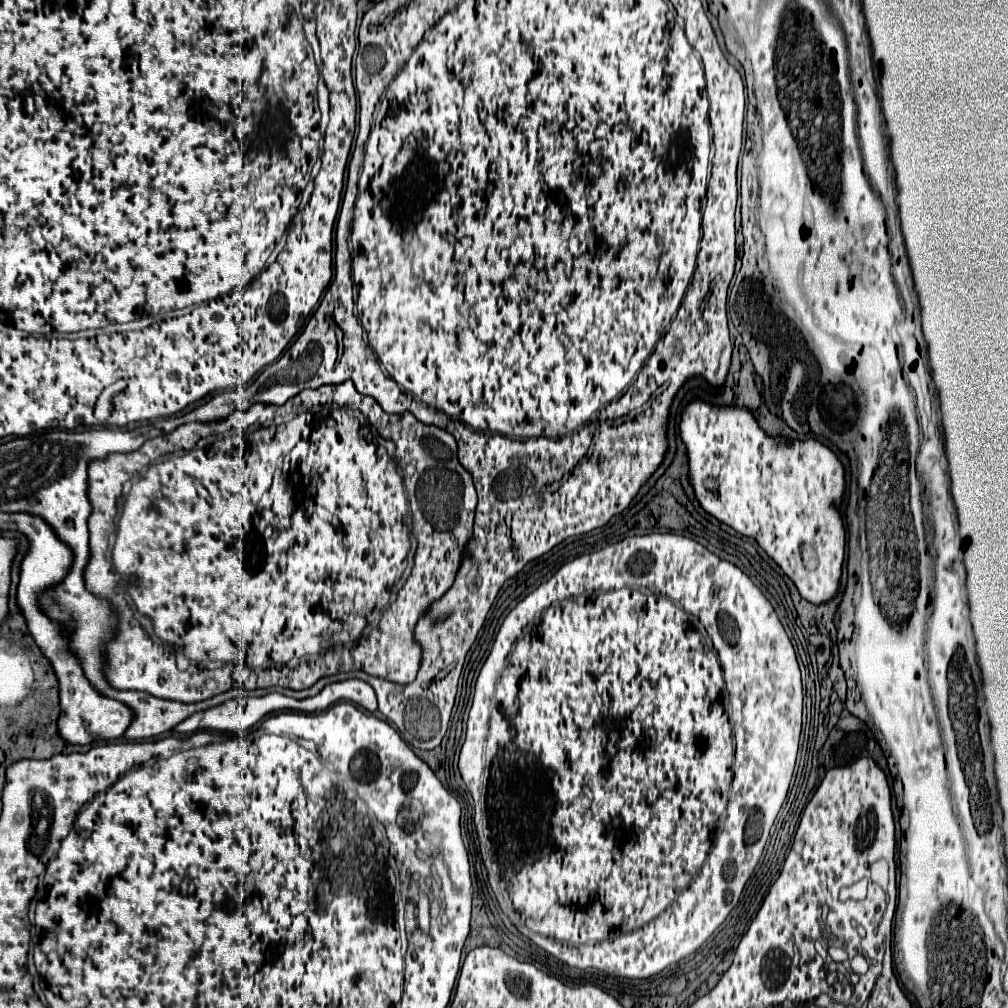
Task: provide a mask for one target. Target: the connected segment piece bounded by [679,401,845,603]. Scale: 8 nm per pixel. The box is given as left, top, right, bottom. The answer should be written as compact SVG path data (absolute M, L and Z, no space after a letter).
M693 401L685 407L679 429L689 451L689 479L701 507L741 535L753 537L793 579L801 597L811 603L823 603L835 597L845 557L845 529L839 515L845 491L845 469L837 455L815 439L775 443L743 407L713 407L703 401Z

